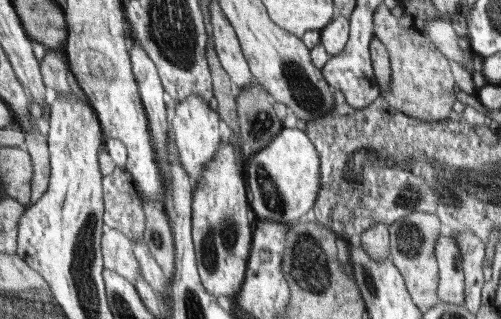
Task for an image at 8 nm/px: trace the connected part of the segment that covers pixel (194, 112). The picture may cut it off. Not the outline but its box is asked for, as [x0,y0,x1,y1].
[170,95,223,190]

